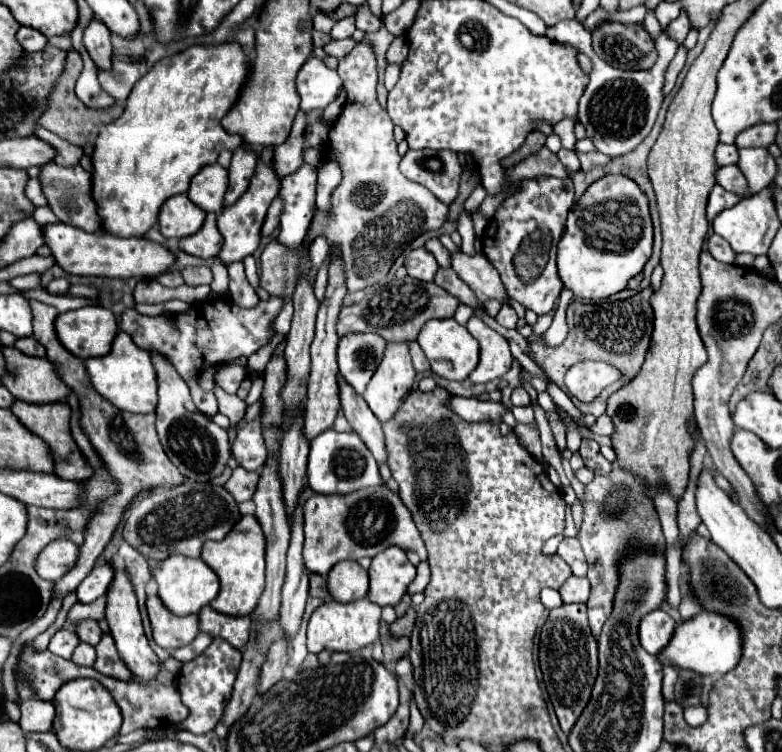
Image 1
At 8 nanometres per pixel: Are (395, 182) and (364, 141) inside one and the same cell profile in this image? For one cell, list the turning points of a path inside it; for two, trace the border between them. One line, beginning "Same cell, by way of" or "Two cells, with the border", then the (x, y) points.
Same cell, by way of (383, 150)

